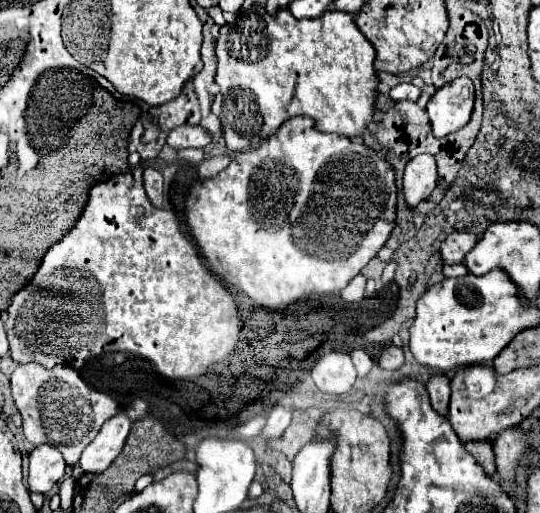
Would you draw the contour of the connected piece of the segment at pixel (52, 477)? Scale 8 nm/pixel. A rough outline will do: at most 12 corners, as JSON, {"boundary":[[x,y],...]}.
{"boundary":[[56,447],[30,453],[28,487],[48,493],[64,475]]}

